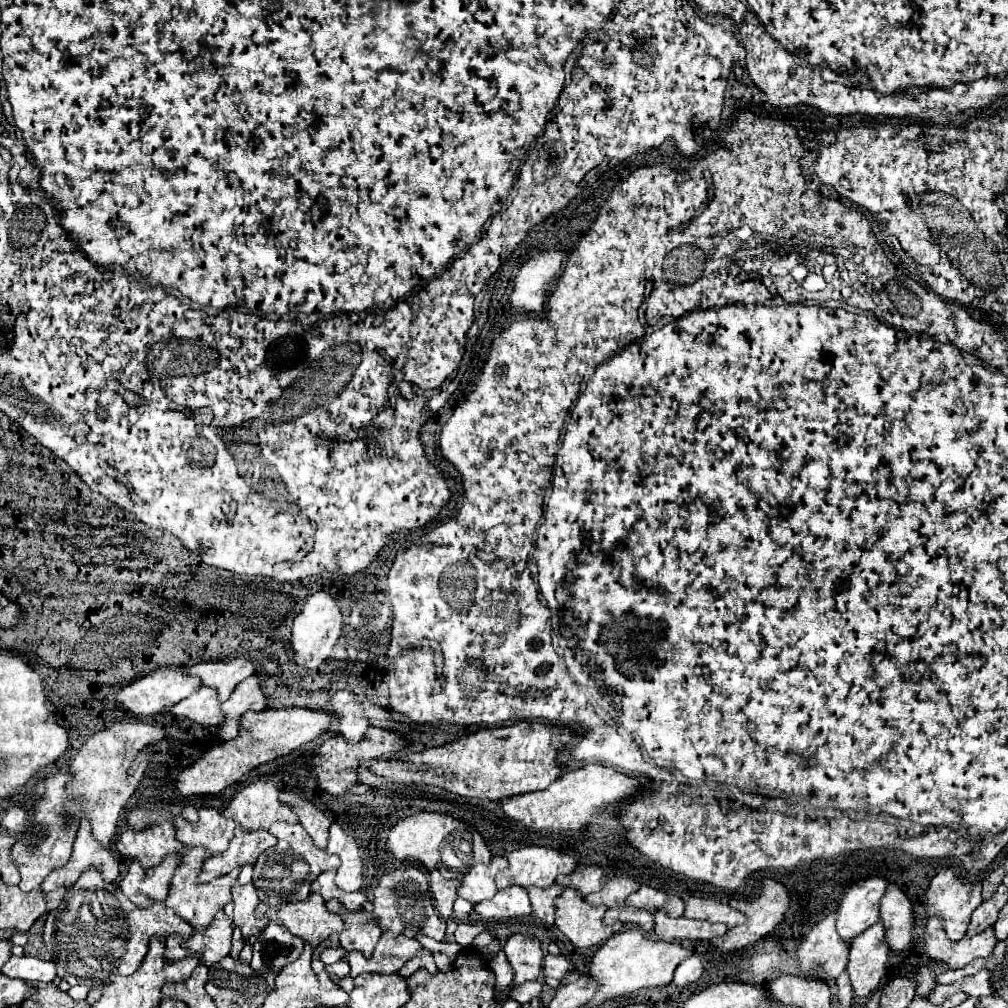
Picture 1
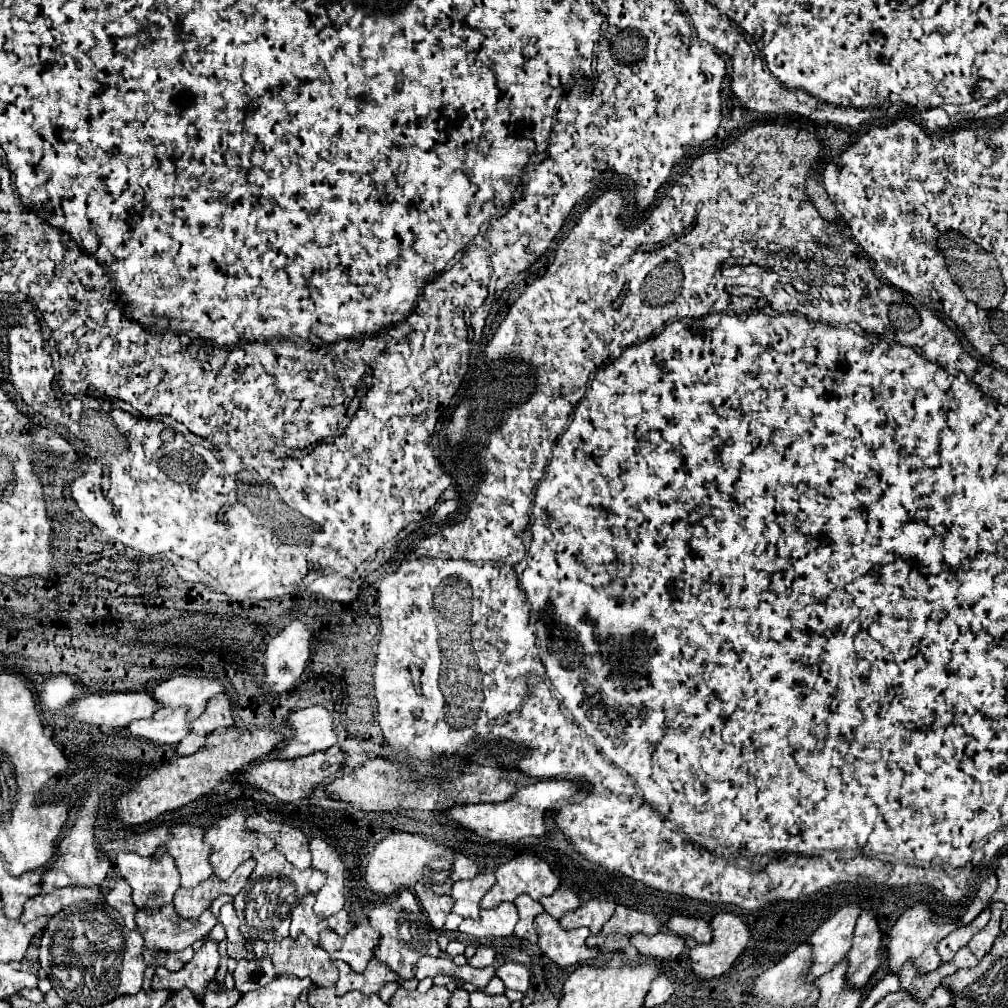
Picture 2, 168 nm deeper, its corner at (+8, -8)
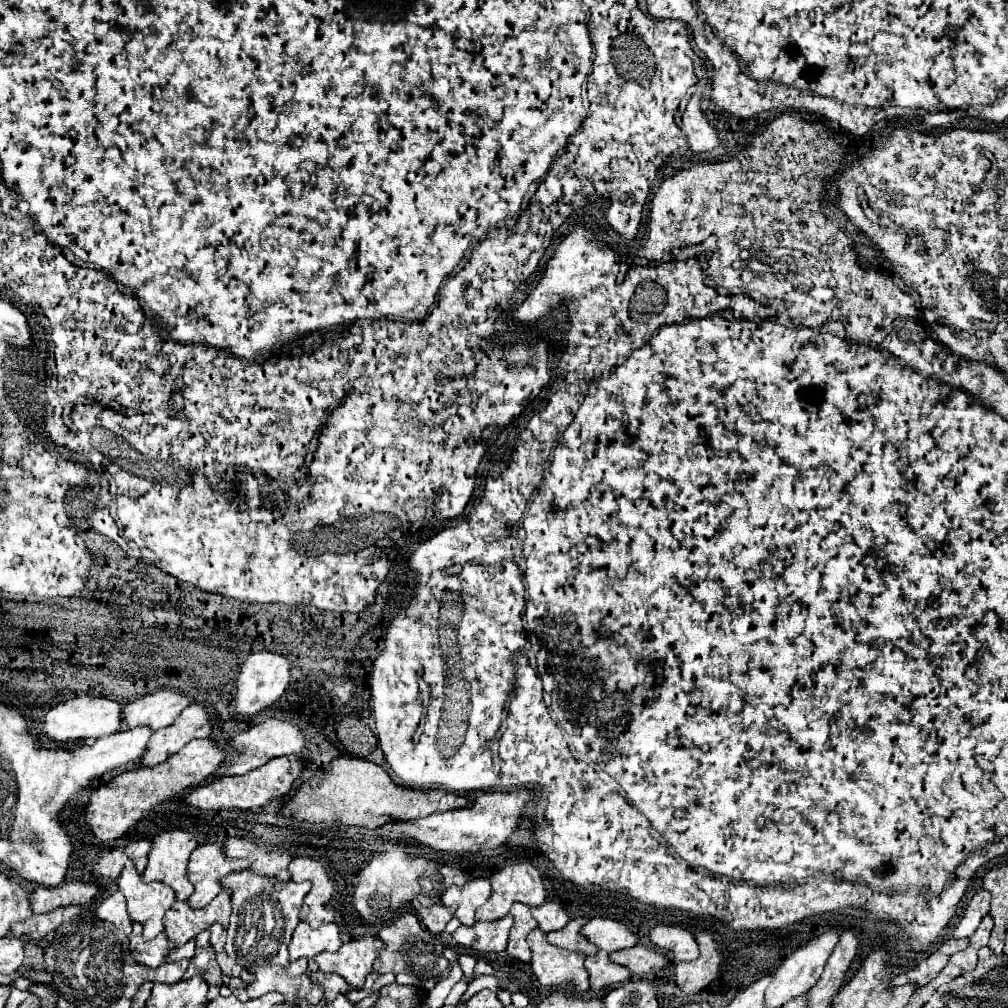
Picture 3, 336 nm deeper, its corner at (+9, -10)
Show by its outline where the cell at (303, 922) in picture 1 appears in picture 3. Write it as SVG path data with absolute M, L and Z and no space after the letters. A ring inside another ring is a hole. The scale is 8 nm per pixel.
M291 961L287 967L283 965L263 965L263 967L257 967L255 969L255 983L251 983L247 987L247 993L251 999L257 999L269 991L279 991L285 995L287 1001L297 1001L297 997L307 997L311 1005L317 1005L325 993L323 985L317 983L317 981L311 981L311 977L307 975L307 961Z

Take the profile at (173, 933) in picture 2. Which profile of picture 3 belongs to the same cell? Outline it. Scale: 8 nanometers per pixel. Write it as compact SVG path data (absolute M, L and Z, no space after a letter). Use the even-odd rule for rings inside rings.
M133 923L133 933L129 935L129 941L133 959L149 967L159 967L173 949L173 943L165 937L165 933L159 933L153 941L145 941L141 923Z

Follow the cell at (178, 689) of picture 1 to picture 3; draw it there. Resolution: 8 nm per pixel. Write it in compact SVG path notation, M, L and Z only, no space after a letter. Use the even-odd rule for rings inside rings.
M91 695L75 697L71 701L65 701L65 703L55 705L45 715L43 731L53 741L71 741L71 739L87 739L87 737L99 739L103 735L113 735L113 733L121 731L121 725L123 725L121 711L123 711L123 705L121 703L111 701L111 699L105 699L105 697L91 697Z

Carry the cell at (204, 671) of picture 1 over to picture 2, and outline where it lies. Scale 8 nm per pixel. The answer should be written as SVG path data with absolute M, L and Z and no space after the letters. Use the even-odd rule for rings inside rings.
M176 675L160 683L150 695L164 707L188 707L186 717L190 721L202 715L210 697L224 693L224 687L214 679L200 679L192 675Z

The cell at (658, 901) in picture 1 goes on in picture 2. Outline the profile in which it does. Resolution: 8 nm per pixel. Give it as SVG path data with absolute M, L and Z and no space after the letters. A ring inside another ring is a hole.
M618 905L610 921L604 925L602 933L604 935L634 935L634 933L644 933L644 935L654 935L660 931L660 919L650 913L642 913L624 905Z

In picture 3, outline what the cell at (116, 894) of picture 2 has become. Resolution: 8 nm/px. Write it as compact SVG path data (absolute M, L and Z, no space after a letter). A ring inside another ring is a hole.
M117 891L111 897L103 899L103 903L97 907L95 915L103 921L111 921L119 929L123 929L127 935L131 935L131 917L125 909L125 897Z

